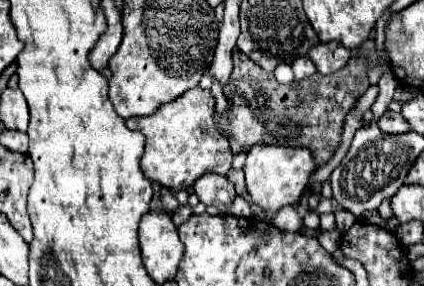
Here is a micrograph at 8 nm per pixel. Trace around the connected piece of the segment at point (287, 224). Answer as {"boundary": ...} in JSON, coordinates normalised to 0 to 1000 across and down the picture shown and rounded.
{"boundary":[[[665,727],[651,762],[642,769],[646,790],[656,790],[660,804],[675,804],[675,811],[698,811],[698,804],[712,804],[717,783],[712,783],[712,762],[708,748],[693,734],[693,727]]]}

